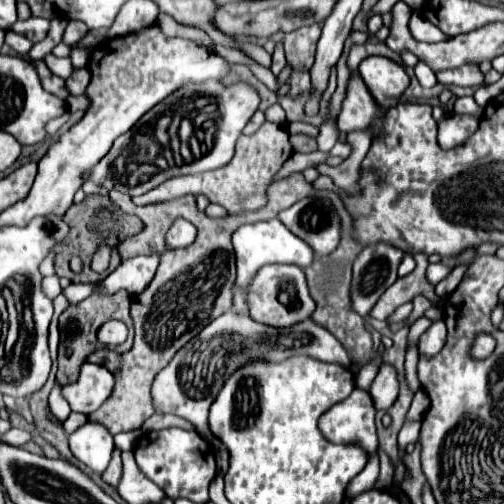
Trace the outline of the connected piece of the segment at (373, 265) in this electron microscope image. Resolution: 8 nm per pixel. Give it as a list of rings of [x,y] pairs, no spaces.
[[[377,244],[367,246],[353,262],[353,278],[349,288],[351,310],[359,316],[367,316],[379,296],[397,280],[397,266],[403,252],[395,246]]]

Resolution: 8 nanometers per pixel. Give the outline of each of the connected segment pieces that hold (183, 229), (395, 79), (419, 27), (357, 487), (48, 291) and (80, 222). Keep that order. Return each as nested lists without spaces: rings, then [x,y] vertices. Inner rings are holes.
[[[177,218],[173,224],[171,224],[171,228],[167,230],[167,234],[165,234],[165,246],[171,250],[171,248],[185,248],[185,246],[189,246],[195,238],[187,238],[187,234],[195,234],[195,230],[193,230],[193,226],[191,224],[187,224],[187,220],[185,218]]]
[[[369,56],[359,65],[359,73],[375,102],[389,110],[397,106],[401,94],[409,86],[409,76],[403,66],[383,56]]]
[[[421,9],[413,12],[415,12],[415,14],[411,16],[409,28],[411,28],[411,36],[413,36],[415,40],[419,40],[419,42],[441,42],[441,40],[449,38],[449,36],[445,36],[437,26],[433,26],[431,22],[427,22],[427,20],[423,20],[423,18],[419,16]]]
[[[373,456],[371,460],[368,460],[367,466],[349,482],[347,486],[347,496],[353,498],[361,492],[369,492],[375,488],[377,484],[377,478],[379,478],[379,456]]]
[[[57,276],[43,278],[41,288],[43,288],[43,294],[45,294],[47,298],[55,298],[55,296],[61,294],[61,286],[59,286],[59,278],[57,278]]]
[[[95,194],[95,196],[87,196],[81,204],[73,204],[73,206],[65,212],[63,220],[65,220],[65,224],[69,226],[69,234],[67,234],[65,240],[61,240],[51,252],[55,254],[55,272],[57,272],[57,276],[65,276],[65,278],[69,278],[71,282],[99,282],[99,280],[107,278],[107,276],[121,264],[119,252],[117,252],[117,244],[119,244],[121,240],[125,240],[127,236],[133,236],[133,234],[141,232],[141,228],[143,228],[141,220],[139,220],[137,216],[125,214],[121,208],[117,208],[117,206],[111,202],[109,196],[97,196],[97,194]],[[99,244],[111,246],[113,252],[111,252],[111,264],[109,264],[109,268],[107,268],[105,272],[101,272],[101,274],[95,274],[95,272],[89,268],[89,262],[91,262],[91,258],[93,258],[93,254],[95,254],[95,250],[97,250]],[[71,256],[79,256],[81,262],[83,262],[83,270],[81,270],[79,274],[71,272],[71,268],[69,268],[69,258],[71,258]]]

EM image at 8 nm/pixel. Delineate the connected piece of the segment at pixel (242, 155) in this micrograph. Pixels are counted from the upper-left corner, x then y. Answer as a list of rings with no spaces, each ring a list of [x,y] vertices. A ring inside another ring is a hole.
[[[265,122],[255,134],[251,136],[241,136],[237,140],[235,146],[235,156],[231,158],[229,164],[211,170],[211,172],[203,172],[203,174],[189,174],[189,176],[175,176],[165,180],[163,184],[159,184],[157,188],[135,196],[133,202],[139,206],[145,204],[153,204],[153,202],[165,202],[165,200],[173,200],[185,194],[205,194],[211,202],[221,204],[227,208],[229,214],[239,212],[239,210],[257,210],[265,206],[267,200],[267,186],[273,182],[275,172],[285,164],[285,160],[291,156],[291,144],[289,144],[289,134],[273,124],[273,122]]]

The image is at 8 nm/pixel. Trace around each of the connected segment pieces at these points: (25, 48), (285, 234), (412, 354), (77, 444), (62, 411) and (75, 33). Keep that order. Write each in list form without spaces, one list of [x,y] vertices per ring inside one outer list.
[[[7,32],[5,34],[5,44],[9,44],[17,54],[25,56],[29,52],[29,48],[33,46],[33,42],[29,42],[25,36],[21,34],[15,34],[15,32]]]
[[[277,218],[269,222],[257,222],[257,224],[247,224],[241,226],[233,232],[233,250],[235,250],[235,260],[237,260],[237,282],[235,282],[235,294],[233,294],[233,310],[247,314],[247,304],[245,304],[245,284],[251,280],[253,272],[265,264],[297,264],[301,268],[307,268],[313,260],[313,250],[297,238],[293,232],[289,232]]]
[[[411,346],[411,350],[407,350],[407,356],[405,356],[405,380],[413,394],[421,388],[419,378],[417,378],[417,362],[419,362],[417,346]]]
[[[87,420],[73,434],[69,434],[69,448],[79,462],[103,474],[115,446],[111,432],[103,424]]]
[[[55,384],[53,390],[51,390],[51,394],[49,394],[49,410],[53,412],[53,416],[55,416],[59,422],[63,422],[63,420],[69,416],[69,412],[71,412],[69,404],[63,400],[61,384]]]
[[[81,21],[68,22],[62,41],[67,44],[75,44],[88,32],[88,28]]]

